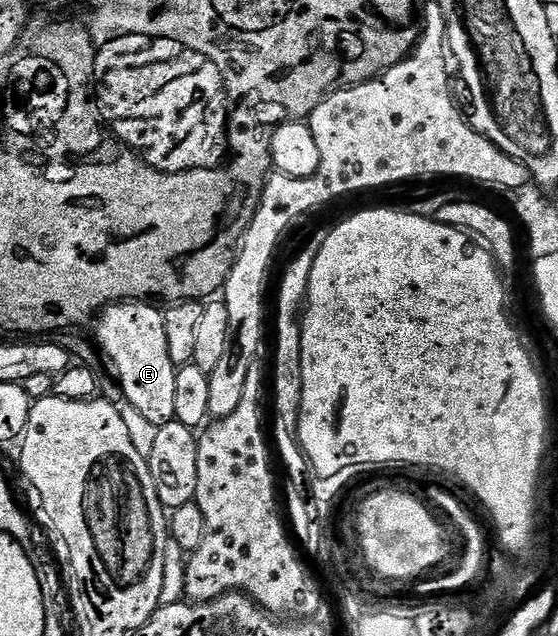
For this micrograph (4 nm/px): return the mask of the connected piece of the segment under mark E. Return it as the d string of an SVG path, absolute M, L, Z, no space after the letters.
M126 301L124 303L114 303L113 306L105 308L101 312L99 318L96 320L97 326L97 339L95 338L96 346L99 348L100 354L109 358L109 363L114 367L112 370L115 372L117 383L121 386L121 393L124 402L129 402L128 406L132 410L137 411L143 417L147 417L147 421L151 421L151 425L162 427L165 423L172 423L175 420L175 377L177 376L178 367L171 361L171 353L167 351L167 329L165 328L164 314L159 310L156 311L154 304L149 301Z

